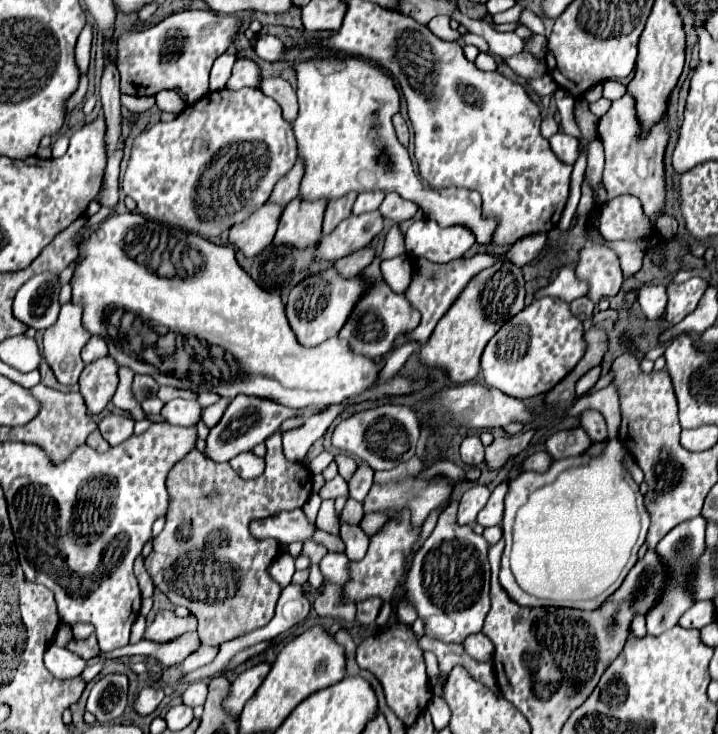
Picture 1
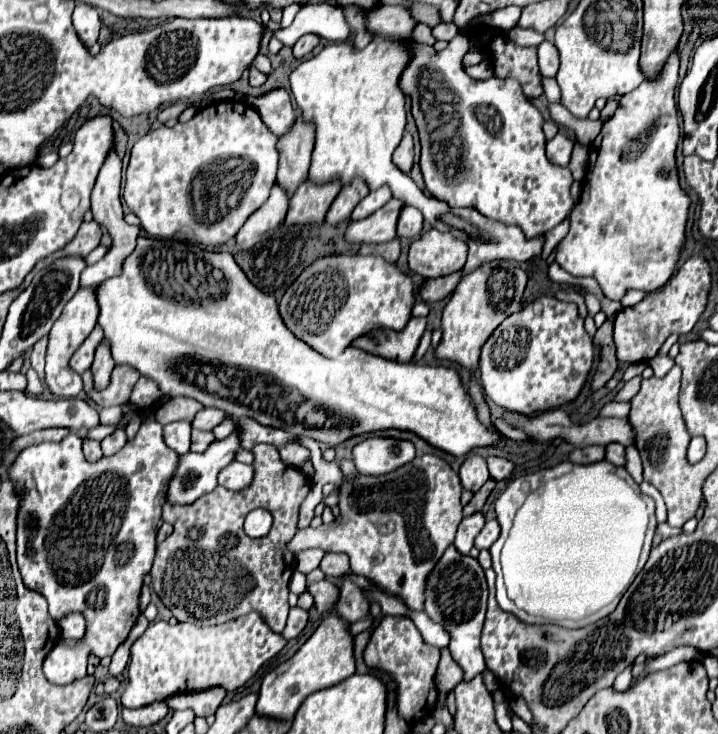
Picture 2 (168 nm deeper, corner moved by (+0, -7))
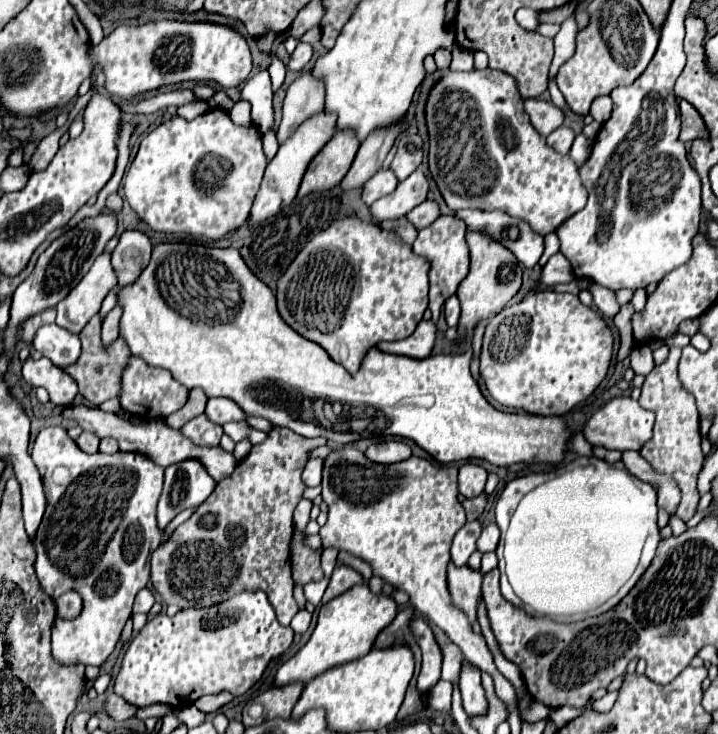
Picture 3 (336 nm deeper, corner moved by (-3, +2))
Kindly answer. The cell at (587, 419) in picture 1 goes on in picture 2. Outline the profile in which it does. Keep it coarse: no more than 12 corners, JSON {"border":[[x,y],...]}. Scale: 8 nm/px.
{"border":[[610,444],[606,460],[614,466],[626,464],[624,446]]}

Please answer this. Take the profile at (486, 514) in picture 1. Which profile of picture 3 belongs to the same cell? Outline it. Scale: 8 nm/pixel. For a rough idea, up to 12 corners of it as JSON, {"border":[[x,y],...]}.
{"border":[[495,523],[483,527],[477,541],[481,553],[495,551],[499,527]]}

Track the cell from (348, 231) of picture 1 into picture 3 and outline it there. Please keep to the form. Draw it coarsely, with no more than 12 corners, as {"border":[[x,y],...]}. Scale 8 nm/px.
{"border":[[417,169],[391,195],[369,207],[373,219],[399,219],[425,201],[427,179]]}

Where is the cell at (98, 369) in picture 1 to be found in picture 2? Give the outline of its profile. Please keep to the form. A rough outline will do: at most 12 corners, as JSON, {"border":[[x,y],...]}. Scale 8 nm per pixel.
{"border":[[108,340],[96,348],[90,368],[96,388],[108,386],[114,360]]}

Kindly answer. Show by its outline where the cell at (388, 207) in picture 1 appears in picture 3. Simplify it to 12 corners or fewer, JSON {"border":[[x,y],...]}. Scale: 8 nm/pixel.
{"border":[[431,199],[409,211],[417,229],[431,225],[441,213]]}

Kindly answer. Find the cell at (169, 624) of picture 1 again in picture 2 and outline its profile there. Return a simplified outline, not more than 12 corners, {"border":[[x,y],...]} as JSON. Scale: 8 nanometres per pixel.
{"border":[[258,612],[156,620],[120,702],[242,688],[284,646]]}

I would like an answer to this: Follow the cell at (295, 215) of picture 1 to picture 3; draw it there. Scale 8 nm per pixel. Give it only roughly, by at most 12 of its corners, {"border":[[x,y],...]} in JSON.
{"border":[[335,133],[311,159],[297,197],[329,191],[347,175],[359,141]]}

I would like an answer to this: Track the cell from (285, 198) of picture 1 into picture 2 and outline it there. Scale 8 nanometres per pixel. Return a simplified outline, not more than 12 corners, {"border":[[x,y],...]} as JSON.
{"border":[[300,114],[280,136],[278,184],[292,196],[308,176],[314,124]]}

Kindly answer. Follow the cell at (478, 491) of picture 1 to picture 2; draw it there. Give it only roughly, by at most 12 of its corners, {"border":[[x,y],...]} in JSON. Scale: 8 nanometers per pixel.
{"border":[[466,516],[456,532],[454,548],[468,554],[484,526],[484,516]]}

